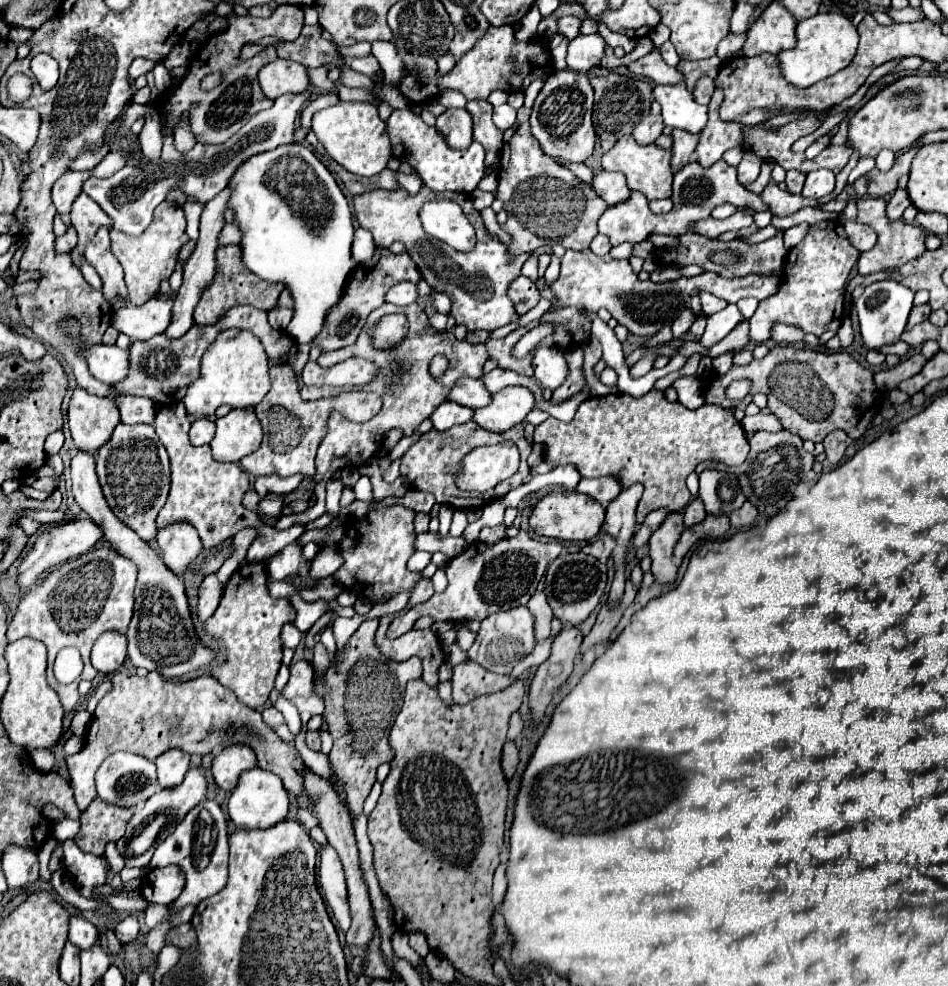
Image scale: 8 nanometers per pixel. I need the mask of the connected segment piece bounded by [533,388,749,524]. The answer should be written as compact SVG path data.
M657 388L639 398L629 394L591 396L581 402L571 422L547 418L535 428L533 436L543 446L543 462L553 468L573 464L581 478L611 474L619 480L621 488L641 482L645 492L637 504L637 524L661 506L683 512L691 502L685 480L699 462L715 460L739 466L749 454L743 428L729 410L715 404L689 410L679 402L669 402Z

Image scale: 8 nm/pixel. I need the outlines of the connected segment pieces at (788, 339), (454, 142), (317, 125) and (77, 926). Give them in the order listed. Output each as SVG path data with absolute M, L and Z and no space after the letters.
M773 326L773 340L777 344L799 344L805 342L807 346L821 346L817 336L809 336L809 334L801 334L801 330L793 330L793 326Z
M449 108L437 118L437 130L445 136L449 146L463 150L473 142L473 120L465 108Z
M339 102L335 106L329 106L325 110L319 110L313 116L311 130L317 134L319 142L325 148L325 152L337 164L341 164L345 170L349 170L349 172L353 172L357 176L375 176L375 174L383 172L385 166L387 166L387 162L389 162L389 158L391 158L391 142L389 142L385 124L383 124L383 120L377 114L377 106L375 104L369 104L369 102Z
M83 916L71 918L69 942L73 942L81 950L89 950L89 948L93 948L93 944L97 944L97 940L99 940L99 932L97 932L97 928L93 928L93 924L89 920L85 920Z

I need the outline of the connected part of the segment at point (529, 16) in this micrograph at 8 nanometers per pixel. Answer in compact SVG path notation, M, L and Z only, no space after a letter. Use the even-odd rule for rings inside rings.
M534 4L529 12L521 20L521 28L515 32L516 42L528 41L533 35L537 33L537 27L542 19L542 15L538 9L537 4Z

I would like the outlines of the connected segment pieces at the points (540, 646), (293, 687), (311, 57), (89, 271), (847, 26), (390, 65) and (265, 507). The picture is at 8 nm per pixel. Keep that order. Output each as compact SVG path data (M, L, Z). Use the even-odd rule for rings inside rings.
M547 638L545 642L537 642L535 648L533 648L527 656L523 656L521 662L513 668L511 676L517 678L517 676L519 676L521 672L525 672L527 668L531 668L531 666L539 666L541 662L545 662L545 660L549 658L549 652L551 652L551 638Z
M299 660L291 664L291 678L283 690L283 696L299 708L303 724L307 724L311 716L323 714L325 708L323 698L313 692L313 682L315 682L315 674L307 660Z
M303 26L303 32L293 42L277 42L277 56L285 60L295 60L305 64L307 68L319 68L323 64L331 68L339 68L343 64L343 56L335 50L333 42L321 36L321 26Z
M83 258L80 270L82 271L82 274L85 278L85 280L93 286L92 288L95 288L96 290L101 290L103 284L102 280L100 279L100 276L96 272L96 270L88 264L85 258Z
M825 12L825 14L815 14L807 20L801 20L797 26L797 46L779 56L783 76L791 84L799 88L807 88L849 66L849 62L857 52L857 44L859 44L857 28L843 14Z
M375 41L371 53L378 60L384 74L383 82L397 86L403 73L403 60L393 41Z
M269 494L265 496L261 502L259 502L259 512L267 514L267 516L275 516L281 512L281 506L283 506L283 498L277 496L277 494Z

